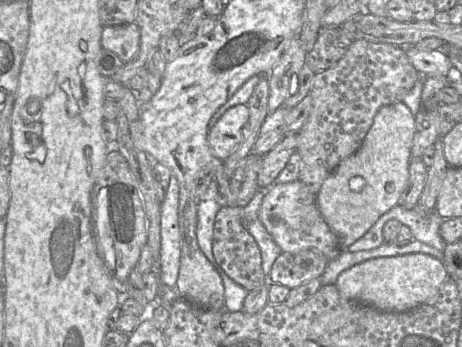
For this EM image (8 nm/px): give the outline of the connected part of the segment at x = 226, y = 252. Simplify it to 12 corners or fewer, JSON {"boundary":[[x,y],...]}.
{"boundary":[[222,206],[212,252],[247,291],[271,284],[244,207]]}

